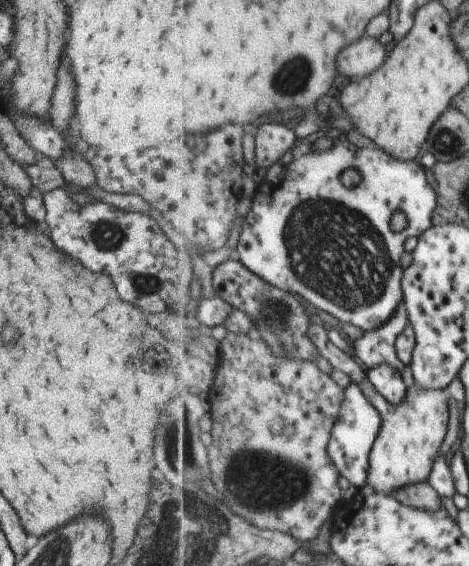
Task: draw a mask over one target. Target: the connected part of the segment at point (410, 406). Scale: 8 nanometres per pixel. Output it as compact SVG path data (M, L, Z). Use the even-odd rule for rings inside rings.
M314 319L308 328L309 336L314 342L320 356L324 357L337 370L346 372L365 393L365 396L379 409L383 416L380 436L375 441L370 456L370 475L366 491L395 492L398 488L408 487L411 483L422 483L428 480L431 468L439 456L441 444L449 430L449 396L447 389L424 389L417 383L408 388L405 400L401 404L389 403L376 386L369 380L367 370L361 368L353 356L343 352L327 336L327 330Z

